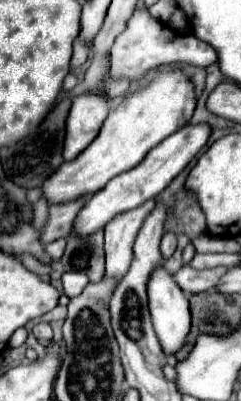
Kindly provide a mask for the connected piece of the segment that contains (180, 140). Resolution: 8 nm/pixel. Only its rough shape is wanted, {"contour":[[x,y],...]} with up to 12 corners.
{"contour":[[207,123],[185,125],[113,177],[75,219],[87,237],[157,197],[205,147]]}

